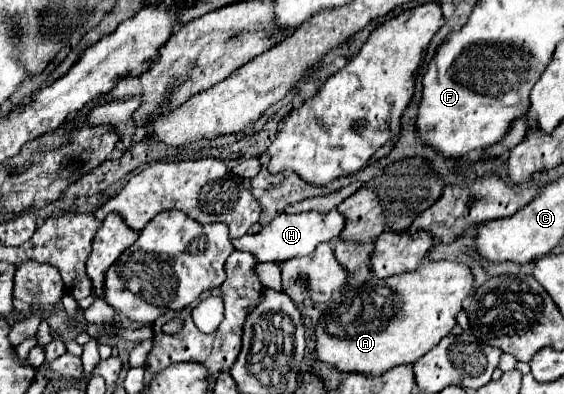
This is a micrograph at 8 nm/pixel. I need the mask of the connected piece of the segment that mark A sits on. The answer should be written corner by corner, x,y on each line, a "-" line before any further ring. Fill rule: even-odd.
440,260
422,262
414,272
406,272
390,278
368,278
360,286
348,286
342,290
322,312
316,326
316,352
318,360
336,366
342,372
360,374
384,374
400,364
414,364
426,352
430,352
450,330
456,326
456,316
462,310
462,302
474,290
472,270
464,262

